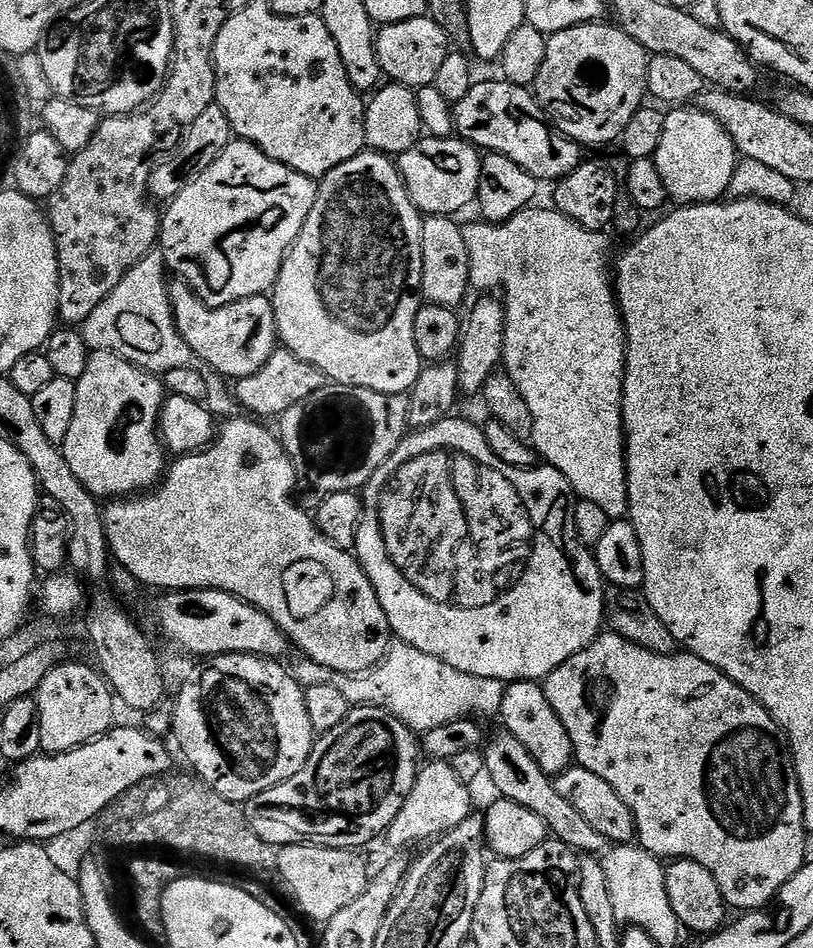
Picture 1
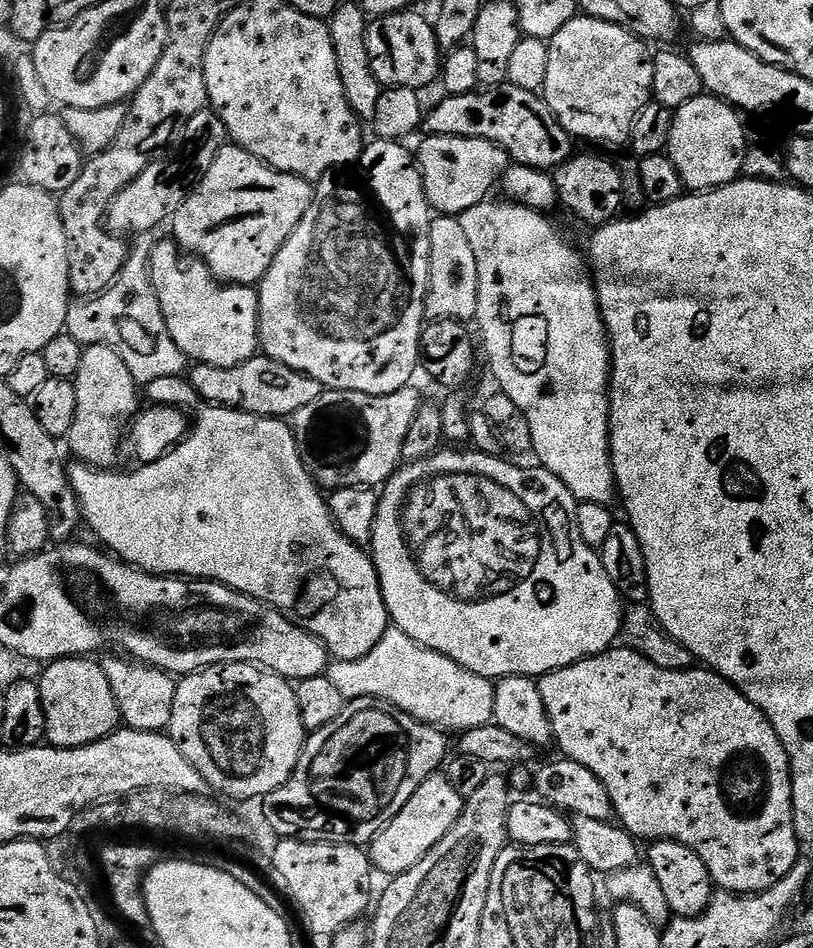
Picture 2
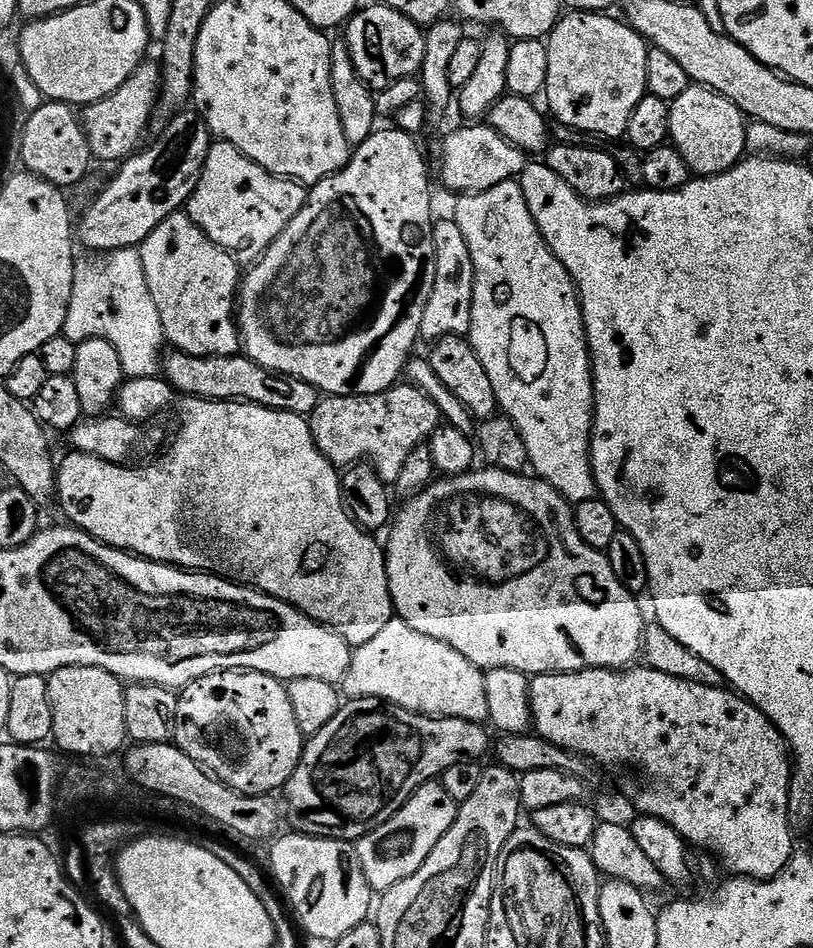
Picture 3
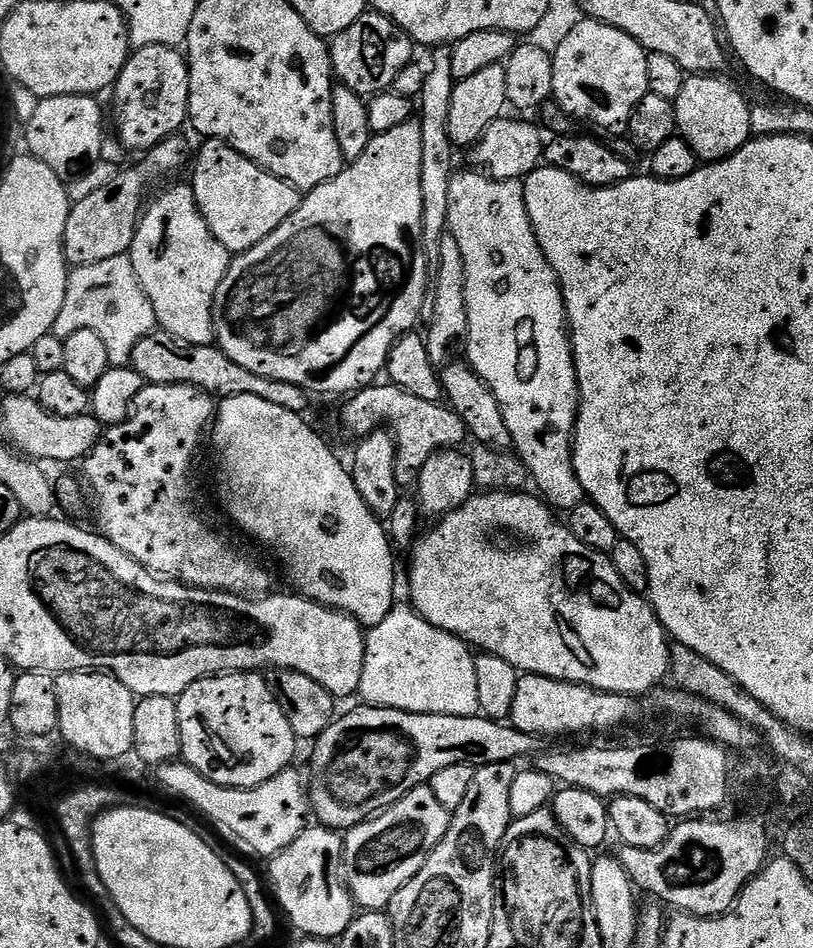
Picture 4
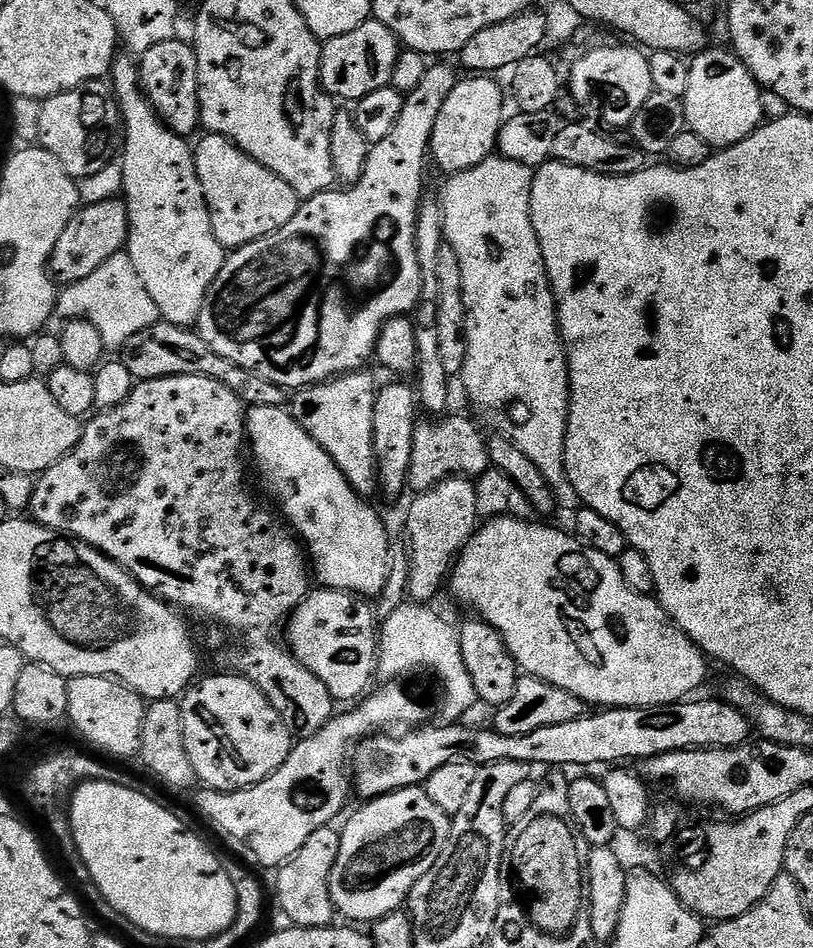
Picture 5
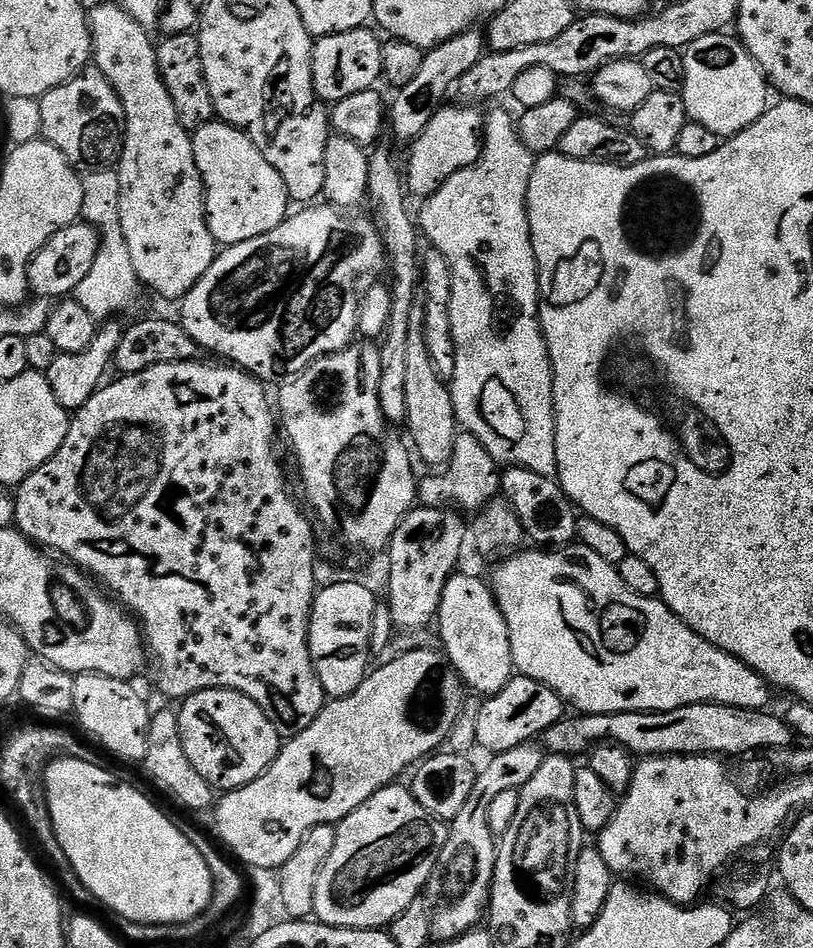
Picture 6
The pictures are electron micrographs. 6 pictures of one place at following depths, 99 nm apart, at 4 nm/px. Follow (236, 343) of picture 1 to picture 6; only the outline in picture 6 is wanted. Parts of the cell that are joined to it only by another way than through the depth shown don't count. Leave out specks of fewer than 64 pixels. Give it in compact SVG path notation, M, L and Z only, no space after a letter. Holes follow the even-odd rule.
M113 2L100 4L96 9L91 9L88 25L92 27L92 60L94 61L95 71L104 76L106 82L110 82L110 86L114 90L114 94L118 94L118 98L122 102L122 110L126 114L124 149L120 155L120 163L118 165L120 174L120 198L118 201L120 220L118 220L118 226L126 238L126 246L130 246L130 259L134 262L134 270L138 274L141 285L147 291L149 288L150 291L157 292L158 295L165 296L168 300L179 301L210 270L210 266L216 261L218 255L216 239L212 237L208 229L208 215L206 214L206 202L204 201L204 183L202 182L202 174L198 174L198 162L194 162L192 138L190 133L180 125L178 110L174 106L174 98L170 98L170 90L166 90L166 82L158 70L158 58L156 57L157 45L154 43L154 40L152 44L151 38L148 37L151 36L149 29L143 28L126 10L120 9Z

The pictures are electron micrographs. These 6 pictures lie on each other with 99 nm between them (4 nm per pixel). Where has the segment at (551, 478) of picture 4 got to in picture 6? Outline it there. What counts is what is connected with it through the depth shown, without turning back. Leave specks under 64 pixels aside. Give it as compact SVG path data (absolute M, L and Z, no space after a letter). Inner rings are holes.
M488 112L484 126L484 153L466 170L454 174L444 185L430 197L423 201L424 209L418 212L418 228L428 239L431 247L437 248L450 262L452 271L452 294L450 300L450 320L452 322L452 337L456 346L456 361L454 362L454 374L450 378L452 389L452 401L459 427L469 432L490 454L496 463L501 466L515 466L524 468L527 472L533 472L539 476L555 477L556 471L556 403L554 402L554 374L550 354L546 346L544 331L540 325L540 271L534 254L534 242L530 234L530 222L528 221L528 187L530 186L530 174L534 174L536 156L522 142L517 121L512 120L508 112Z

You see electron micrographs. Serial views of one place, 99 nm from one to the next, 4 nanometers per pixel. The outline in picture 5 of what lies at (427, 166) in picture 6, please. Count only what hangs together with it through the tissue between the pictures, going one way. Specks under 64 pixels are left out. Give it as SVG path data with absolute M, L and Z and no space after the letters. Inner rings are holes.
M472 74L467 78L457 79L454 90L450 90L450 98L442 102L442 110L438 110L438 122L434 122L430 160L444 174L470 170L497 151L500 128L506 119L506 92L492 80L495 79L488 74Z

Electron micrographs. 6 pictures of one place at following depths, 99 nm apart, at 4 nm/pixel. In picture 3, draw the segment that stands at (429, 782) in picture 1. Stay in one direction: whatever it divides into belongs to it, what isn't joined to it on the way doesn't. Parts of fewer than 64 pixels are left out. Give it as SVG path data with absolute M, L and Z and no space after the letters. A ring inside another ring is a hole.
M438 782L423 784L418 791L412 795L382 826L378 826L370 834L366 834L361 840L355 841L358 862L362 866L362 874L366 874L366 882L377 893L387 892L390 886L398 886L402 878L410 878L414 870L430 858L430 850L438 846L438 842L454 826L456 817L457 804L450 794Z

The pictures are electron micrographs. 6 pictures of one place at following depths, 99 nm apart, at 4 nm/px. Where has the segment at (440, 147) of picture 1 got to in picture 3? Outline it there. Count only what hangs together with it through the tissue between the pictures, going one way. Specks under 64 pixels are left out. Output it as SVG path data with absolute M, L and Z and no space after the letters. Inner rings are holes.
M476 122L464 127L468 128L460 128L457 132L450 133L440 148L440 180L450 191L456 192L455 194L485 192L502 182L516 180L520 177L526 163L526 153L522 149L516 148L487 123Z

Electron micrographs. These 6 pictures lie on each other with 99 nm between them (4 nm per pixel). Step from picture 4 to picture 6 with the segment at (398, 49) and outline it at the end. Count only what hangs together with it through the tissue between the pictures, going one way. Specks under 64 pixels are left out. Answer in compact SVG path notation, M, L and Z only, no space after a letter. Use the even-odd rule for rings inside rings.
M365 26L362 28L355 28L349 32L343 32L342 34L334 34L333 36L321 36L313 43L312 46L312 77L314 78L314 90L316 91L317 97L324 102L335 102L342 98L351 98L354 94L362 94L366 90L376 88L381 83L384 71L382 70L382 54L384 53L384 44L382 43L381 37L377 35L375 31L371 32L371 27Z

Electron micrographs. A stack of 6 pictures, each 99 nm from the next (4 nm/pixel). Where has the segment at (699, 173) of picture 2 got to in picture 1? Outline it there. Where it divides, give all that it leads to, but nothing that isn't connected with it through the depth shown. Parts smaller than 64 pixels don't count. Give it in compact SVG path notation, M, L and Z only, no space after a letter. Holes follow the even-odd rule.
M676 106L665 115L662 142L658 142L654 159L666 182L669 201L677 200L677 205L687 206L715 204L727 193L738 153L730 134L713 116L695 106Z

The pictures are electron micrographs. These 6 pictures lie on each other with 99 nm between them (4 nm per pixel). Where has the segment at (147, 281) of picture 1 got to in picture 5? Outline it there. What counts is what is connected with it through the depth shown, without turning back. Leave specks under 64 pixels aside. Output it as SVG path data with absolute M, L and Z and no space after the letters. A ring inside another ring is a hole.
M122 251L114 254L114 258L106 258L90 278L67 285L57 295L52 317L46 325L47 335L59 336L72 320L90 322L90 326L95 326L98 334L102 334L105 349L119 350L134 338L134 334L142 334L142 330L157 324L160 311L158 306L154 306L154 298L150 298L146 286L142 286L142 278L138 278L134 262L130 262L127 251Z

